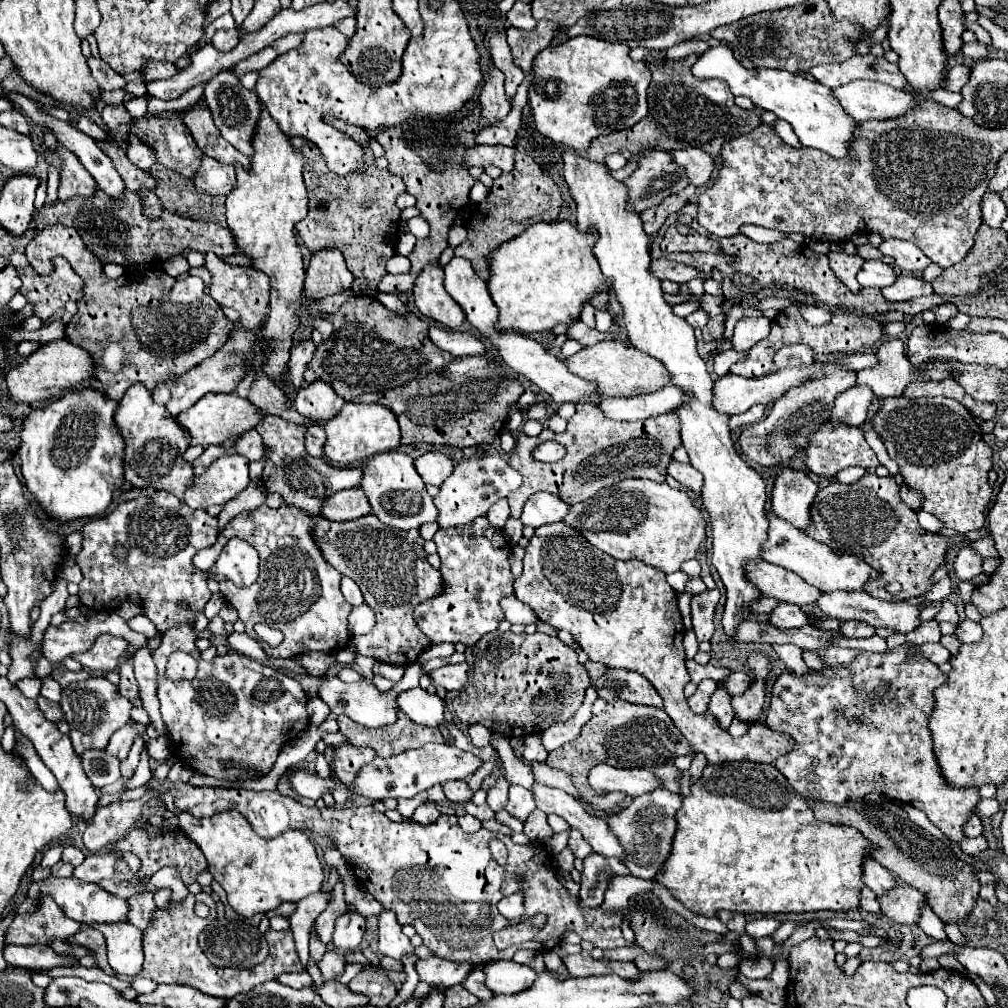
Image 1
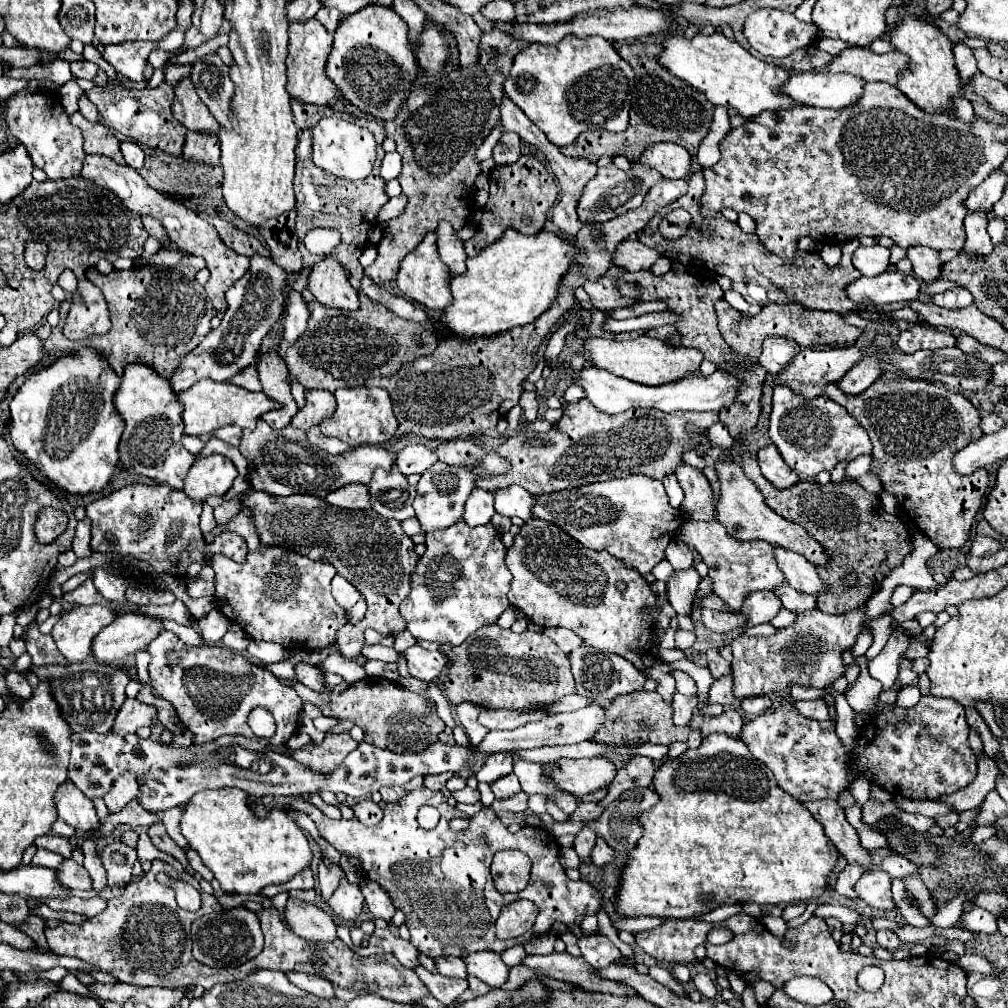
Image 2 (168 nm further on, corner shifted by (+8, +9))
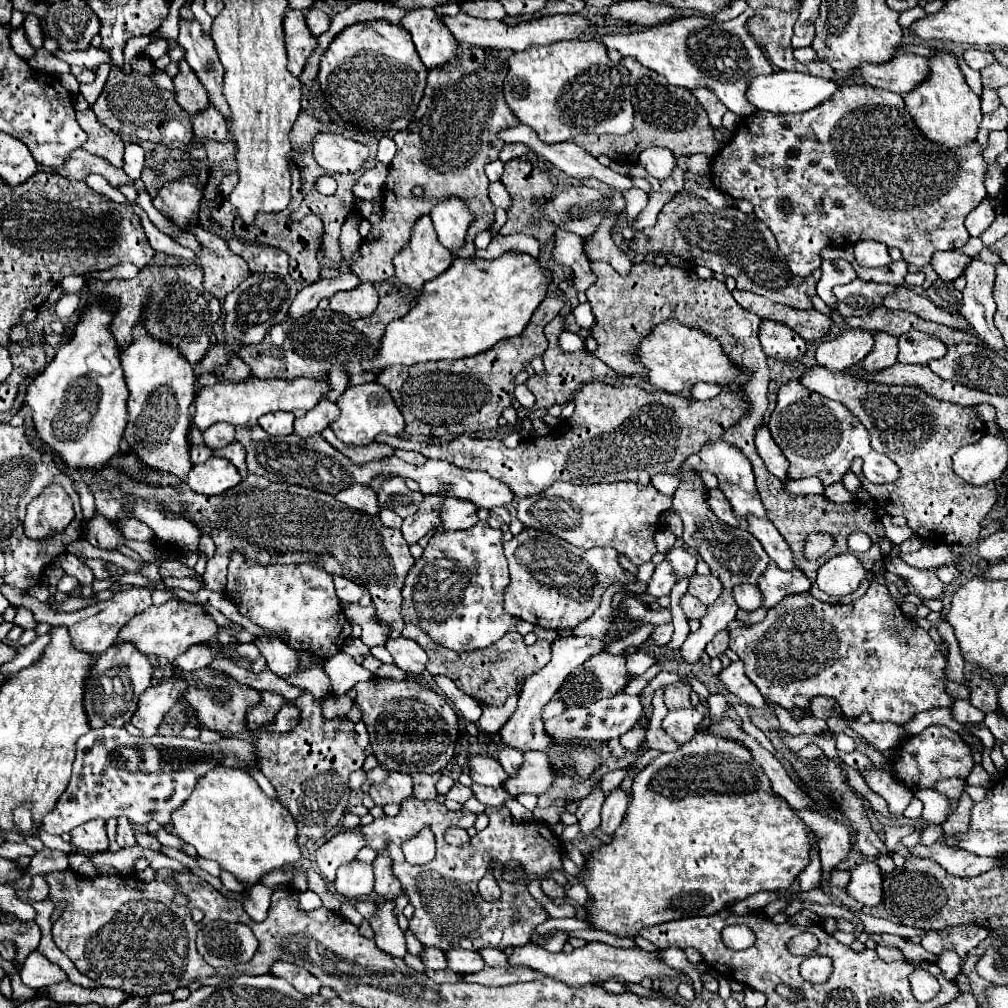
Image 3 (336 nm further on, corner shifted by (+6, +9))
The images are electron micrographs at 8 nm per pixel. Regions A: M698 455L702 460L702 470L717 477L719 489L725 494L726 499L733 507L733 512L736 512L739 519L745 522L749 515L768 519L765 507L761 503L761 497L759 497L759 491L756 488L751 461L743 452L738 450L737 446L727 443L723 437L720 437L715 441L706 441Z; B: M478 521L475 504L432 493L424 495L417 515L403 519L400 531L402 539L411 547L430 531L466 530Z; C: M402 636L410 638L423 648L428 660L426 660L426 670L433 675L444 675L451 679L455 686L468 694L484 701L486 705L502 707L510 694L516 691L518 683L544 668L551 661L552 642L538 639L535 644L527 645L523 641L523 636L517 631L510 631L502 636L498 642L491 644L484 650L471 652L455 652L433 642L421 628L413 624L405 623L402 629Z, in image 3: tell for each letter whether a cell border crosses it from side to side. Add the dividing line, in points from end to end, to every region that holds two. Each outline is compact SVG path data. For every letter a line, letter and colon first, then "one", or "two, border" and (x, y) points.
A: one
B: two, border (445, 497), (442, 501), (439, 515), (442, 530)
C: one

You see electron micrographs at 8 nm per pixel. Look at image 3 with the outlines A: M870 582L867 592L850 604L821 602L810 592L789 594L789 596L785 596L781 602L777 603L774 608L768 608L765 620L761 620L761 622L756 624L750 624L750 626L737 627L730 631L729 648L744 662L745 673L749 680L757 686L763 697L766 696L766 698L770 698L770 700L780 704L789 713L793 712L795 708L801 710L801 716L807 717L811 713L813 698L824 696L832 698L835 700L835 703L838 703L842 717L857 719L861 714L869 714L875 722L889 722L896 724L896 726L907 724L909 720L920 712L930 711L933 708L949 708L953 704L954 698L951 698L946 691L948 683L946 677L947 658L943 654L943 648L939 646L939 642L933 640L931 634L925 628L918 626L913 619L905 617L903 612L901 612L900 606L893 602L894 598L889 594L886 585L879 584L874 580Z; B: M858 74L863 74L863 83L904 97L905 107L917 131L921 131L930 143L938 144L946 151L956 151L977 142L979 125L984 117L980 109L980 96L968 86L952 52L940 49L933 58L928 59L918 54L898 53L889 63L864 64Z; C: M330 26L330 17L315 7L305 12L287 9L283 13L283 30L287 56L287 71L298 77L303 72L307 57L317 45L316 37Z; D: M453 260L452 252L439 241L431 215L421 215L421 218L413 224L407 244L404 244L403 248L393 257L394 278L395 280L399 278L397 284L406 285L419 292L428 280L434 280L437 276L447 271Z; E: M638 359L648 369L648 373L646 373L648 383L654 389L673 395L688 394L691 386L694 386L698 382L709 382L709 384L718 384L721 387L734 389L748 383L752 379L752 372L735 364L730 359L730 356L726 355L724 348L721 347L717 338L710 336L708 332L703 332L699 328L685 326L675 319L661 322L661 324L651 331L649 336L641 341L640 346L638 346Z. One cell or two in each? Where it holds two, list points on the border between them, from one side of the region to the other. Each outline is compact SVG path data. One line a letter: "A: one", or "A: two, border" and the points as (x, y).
A: one
B: two, border (928, 58), (930, 73), (917, 87), (903, 96)
C: two, border (305, 12), (303, 14), (305, 26), (316, 36)
D: one
E: one

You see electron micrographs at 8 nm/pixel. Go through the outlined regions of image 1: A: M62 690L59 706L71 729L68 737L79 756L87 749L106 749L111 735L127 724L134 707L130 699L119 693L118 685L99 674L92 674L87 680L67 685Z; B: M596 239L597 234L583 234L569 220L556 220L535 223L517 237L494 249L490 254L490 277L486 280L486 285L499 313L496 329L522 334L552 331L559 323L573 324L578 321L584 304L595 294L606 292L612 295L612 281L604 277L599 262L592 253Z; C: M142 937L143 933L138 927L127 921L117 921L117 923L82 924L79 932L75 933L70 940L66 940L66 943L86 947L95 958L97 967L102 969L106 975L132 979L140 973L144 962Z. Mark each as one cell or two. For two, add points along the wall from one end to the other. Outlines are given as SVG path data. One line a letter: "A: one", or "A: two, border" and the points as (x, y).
A: one
B: one
C: two, border (82, 927), (96, 928), (104, 937), (107, 962), (116, 974)

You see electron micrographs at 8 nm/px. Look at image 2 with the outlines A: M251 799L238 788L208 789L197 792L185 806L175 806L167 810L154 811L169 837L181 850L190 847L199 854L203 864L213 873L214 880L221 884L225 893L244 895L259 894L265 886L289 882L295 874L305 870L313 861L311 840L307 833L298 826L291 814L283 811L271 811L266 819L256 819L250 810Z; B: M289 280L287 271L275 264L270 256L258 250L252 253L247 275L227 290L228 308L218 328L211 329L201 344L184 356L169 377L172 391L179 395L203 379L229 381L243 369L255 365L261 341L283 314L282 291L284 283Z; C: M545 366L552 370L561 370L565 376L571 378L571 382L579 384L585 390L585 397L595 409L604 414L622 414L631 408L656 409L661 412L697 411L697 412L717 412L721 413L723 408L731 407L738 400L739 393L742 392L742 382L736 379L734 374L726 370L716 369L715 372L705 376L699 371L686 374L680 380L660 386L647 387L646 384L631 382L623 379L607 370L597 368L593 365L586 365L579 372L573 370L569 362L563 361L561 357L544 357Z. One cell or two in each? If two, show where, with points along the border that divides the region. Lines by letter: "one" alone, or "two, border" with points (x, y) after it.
A: two, border (185, 806), (179, 821), (179, 828), (189, 847)
B: one
C: one

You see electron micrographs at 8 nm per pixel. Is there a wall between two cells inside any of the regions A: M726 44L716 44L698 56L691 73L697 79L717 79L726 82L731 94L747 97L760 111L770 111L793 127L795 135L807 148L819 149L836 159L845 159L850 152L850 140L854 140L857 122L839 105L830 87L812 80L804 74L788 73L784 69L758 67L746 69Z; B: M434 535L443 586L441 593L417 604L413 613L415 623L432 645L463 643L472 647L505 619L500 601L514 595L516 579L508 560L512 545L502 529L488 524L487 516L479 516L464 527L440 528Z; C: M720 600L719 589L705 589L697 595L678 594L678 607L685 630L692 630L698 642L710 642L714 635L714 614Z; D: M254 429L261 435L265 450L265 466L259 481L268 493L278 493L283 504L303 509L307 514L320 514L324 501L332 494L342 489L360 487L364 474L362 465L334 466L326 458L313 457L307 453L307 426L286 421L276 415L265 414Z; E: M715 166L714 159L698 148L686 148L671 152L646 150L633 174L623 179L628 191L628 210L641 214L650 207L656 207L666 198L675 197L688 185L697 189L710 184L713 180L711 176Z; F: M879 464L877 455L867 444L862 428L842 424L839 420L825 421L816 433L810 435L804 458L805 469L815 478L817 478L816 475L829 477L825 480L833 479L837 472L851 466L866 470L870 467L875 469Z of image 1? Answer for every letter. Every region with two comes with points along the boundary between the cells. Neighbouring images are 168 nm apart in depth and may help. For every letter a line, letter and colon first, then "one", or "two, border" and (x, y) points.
A: one
B: one
C: two, border (693, 595), (690, 598), (689, 604), (692, 629)
D: one
E: two, border (669, 152), (670, 158), (684, 171), (689, 184)
F: one

